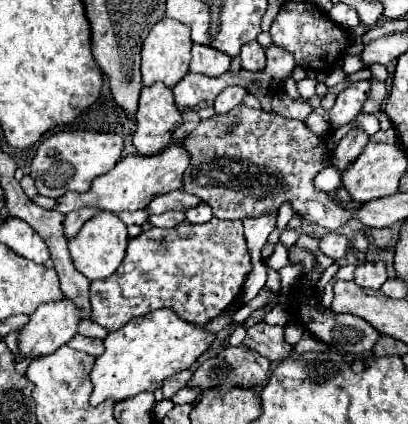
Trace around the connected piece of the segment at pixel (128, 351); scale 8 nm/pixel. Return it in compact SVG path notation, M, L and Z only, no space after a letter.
M160 308L150 312L148 316L140 316L130 320L124 328L110 332L104 338L104 354L96 358L94 368L90 372L90 380L94 384L92 404L100 404L106 398L124 400L132 398L144 390L156 390L162 382L186 368L190 368L200 354L214 342L216 334L204 330L204 326L188 324L188 320L176 316L170 308Z

